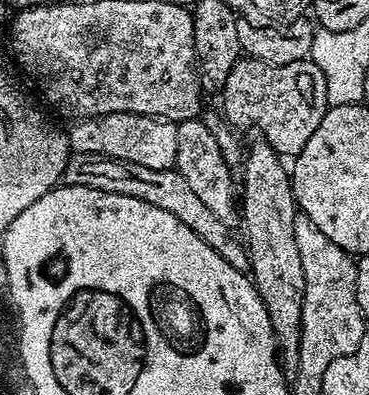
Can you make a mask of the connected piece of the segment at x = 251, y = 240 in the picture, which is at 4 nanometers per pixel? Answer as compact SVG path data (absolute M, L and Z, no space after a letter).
M257 141L257 143L247 144L246 154L242 159L242 172L244 171L244 192L239 192L238 207L242 212L242 223L244 219L244 235L242 234L243 242L246 244L248 252L248 265L250 268L250 278L256 284L256 291L262 297L262 305L266 305L266 313L270 317L270 325L274 333L274 341L276 342L276 358L280 361L280 367L283 369L285 376L295 376L298 369L298 353L300 352L300 326L302 325L302 301L304 300L304 290L306 289L306 277L302 273L302 257L298 253L298 241L294 241L294 221L298 214L296 198L292 192L292 180L290 178L289 168L286 166L285 160L281 158L266 142Z

